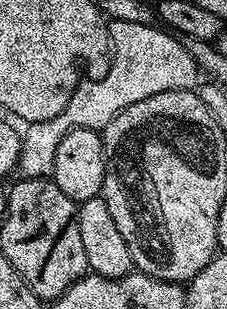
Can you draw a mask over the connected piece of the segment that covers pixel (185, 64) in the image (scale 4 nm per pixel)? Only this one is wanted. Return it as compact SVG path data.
M113 20L108 26L110 32L110 67L102 78L79 81L78 87L68 96L68 104L52 120L40 120L29 123L22 134L22 154L18 158L16 174L23 178L50 178L54 173L56 148L60 148L60 140L68 136L76 128L88 128L99 132L105 130L124 108L132 108L132 104L140 104L140 100L148 100L148 96L160 96L160 92L173 90L194 90L200 82L200 67L195 58L184 48L181 37L175 36L165 28L154 24L136 24L132 20Z

